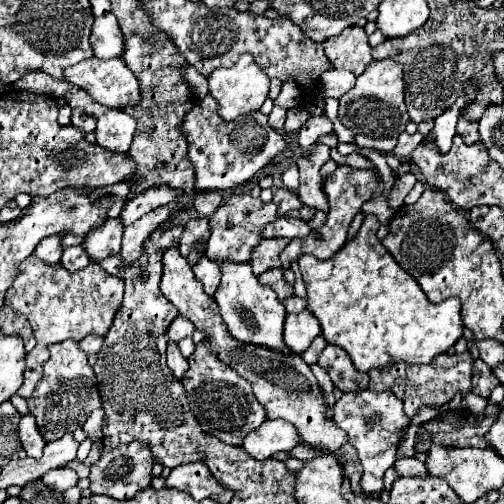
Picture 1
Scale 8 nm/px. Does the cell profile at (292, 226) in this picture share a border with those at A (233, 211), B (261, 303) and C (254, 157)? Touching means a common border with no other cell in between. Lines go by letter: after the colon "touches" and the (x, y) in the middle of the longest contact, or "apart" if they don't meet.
A: touches (264, 227)
B: apart
C: apart

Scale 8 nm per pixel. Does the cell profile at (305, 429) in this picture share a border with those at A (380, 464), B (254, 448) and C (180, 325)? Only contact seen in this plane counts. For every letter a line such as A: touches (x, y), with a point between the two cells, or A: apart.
A: touches (340, 429)
B: touches (288, 422)
C: touches (188, 319)

